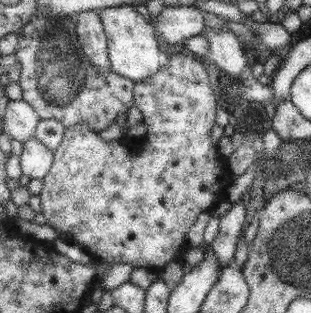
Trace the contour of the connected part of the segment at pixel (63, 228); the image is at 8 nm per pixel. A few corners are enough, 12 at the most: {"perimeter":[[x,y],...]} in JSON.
{"perimeter":[[207,63],[135,83],[145,139],[66,128],[47,225],[164,268],[234,177]]}

